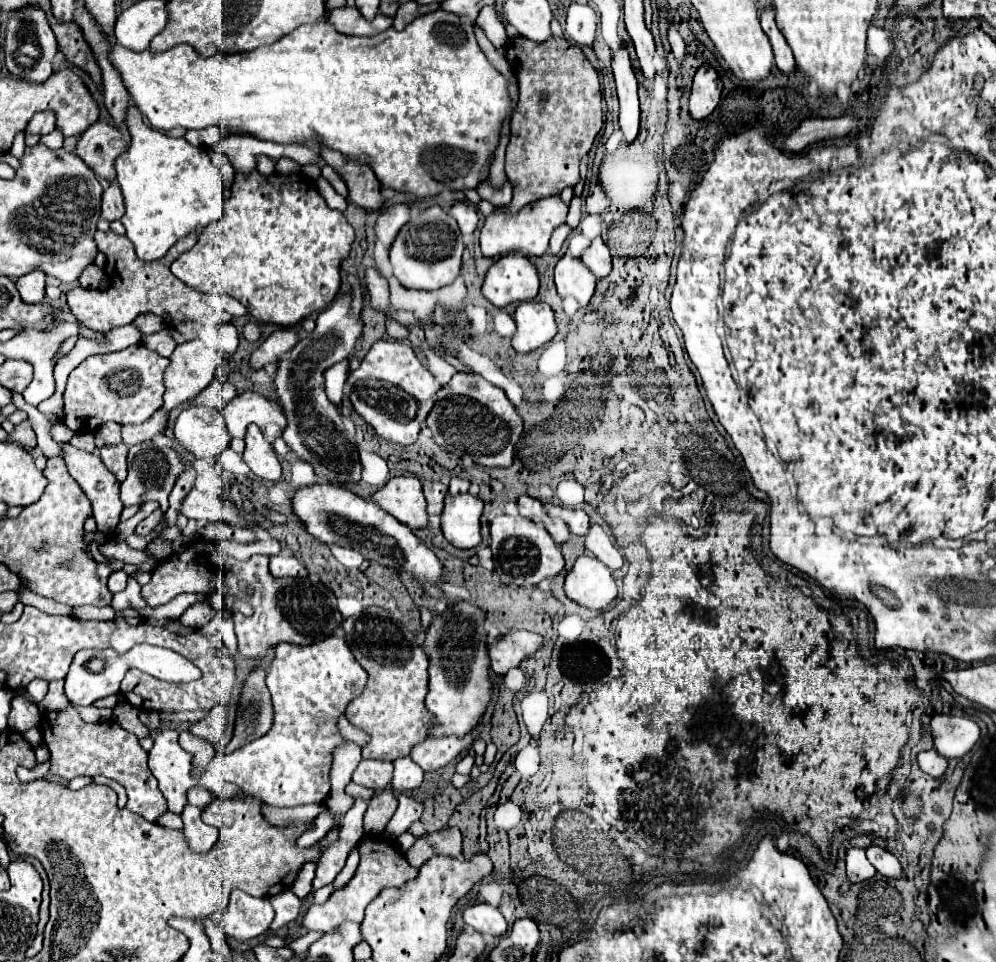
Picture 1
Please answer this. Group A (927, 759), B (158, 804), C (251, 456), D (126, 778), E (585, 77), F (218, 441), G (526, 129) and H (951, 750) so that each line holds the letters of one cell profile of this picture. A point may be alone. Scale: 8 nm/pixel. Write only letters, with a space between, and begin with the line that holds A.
A
B D
C
E G
F
H

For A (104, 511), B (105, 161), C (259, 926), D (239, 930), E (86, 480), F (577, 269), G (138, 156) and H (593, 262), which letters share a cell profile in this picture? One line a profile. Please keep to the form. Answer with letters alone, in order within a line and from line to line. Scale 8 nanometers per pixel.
A E
B
C D
F
G
H

